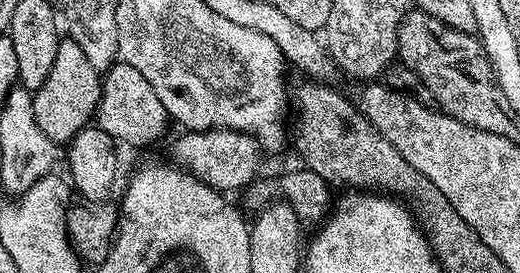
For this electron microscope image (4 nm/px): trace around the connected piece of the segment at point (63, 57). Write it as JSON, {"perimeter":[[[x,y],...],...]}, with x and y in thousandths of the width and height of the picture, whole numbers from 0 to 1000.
{"perimeter":[[[137,143],[117,147],[112,201],[104,201],[104,245],[96,245],[96,275],[81,319],[62,341],[65,436],[96,513],[131,524],[158,476],[171,469],[192,374],[194,293],[194,271],[173,234],[173,216],[165,216],[158,172]]]}

